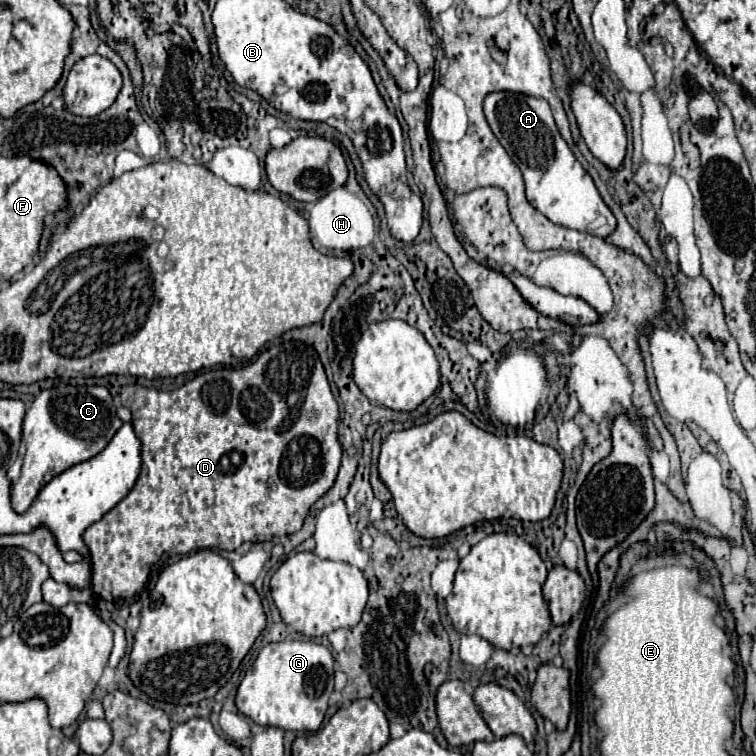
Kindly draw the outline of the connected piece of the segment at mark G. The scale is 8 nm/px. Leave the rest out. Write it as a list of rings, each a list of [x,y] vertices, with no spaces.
[[[311,641],[269,643],[259,651],[251,671],[245,673],[237,689],[235,705],[243,715],[253,719],[257,725],[271,725],[271,727],[279,727],[285,731],[287,729],[289,731],[317,731],[323,723],[329,695],[333,693],[333,673],[327,667],[333,667],[333,657],[331,657],[331,651],[319,643],[311,643]]]

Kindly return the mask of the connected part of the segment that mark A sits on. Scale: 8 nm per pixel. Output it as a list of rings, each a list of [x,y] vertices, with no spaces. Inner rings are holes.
[[[509,91],[489,93],[485,97],[485,117],[499,143],[521,169],[527,187],[527,201],[533,207],[537,207],[553,223],[577,231],[585,231],[589,223],[603,215],[605,229],[601,229],[599,237],[609,237],[615,231],[617,219],[603,203],[591,175],[581,167],[569,145],[557,131],[547,101]]]

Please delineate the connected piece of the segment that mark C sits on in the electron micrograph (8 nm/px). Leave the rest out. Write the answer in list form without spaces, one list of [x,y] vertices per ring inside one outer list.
[[[57,385],[43,389],[23,419],[23,441],[27,453],[23,457],[21,479],[11,489],[11,503],[17,513],[25,513],[39,491],[59,473],[75,463],[87,461],[101,453],[123,421],[115,415],[111,393],[105,387]]]

